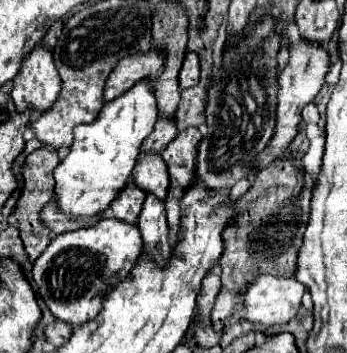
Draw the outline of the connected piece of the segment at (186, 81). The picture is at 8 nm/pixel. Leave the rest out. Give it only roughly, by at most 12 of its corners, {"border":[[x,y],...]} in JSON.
{"border":[[186,53],[180,71],[180,87],[198,85],[200,57]]}

